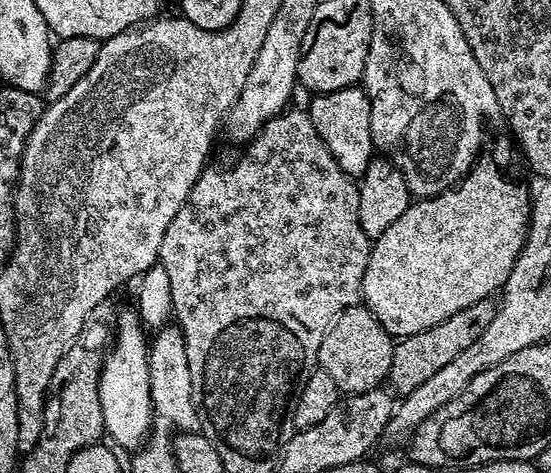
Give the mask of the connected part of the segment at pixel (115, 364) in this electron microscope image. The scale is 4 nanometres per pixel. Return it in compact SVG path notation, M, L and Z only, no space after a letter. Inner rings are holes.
M136 309L120 311L117 320L115 345L101 365L99 404L103 404L103 424L108 441L128 452L140 451L145 445L153 424L153 401L149 379L149 346L146 327ZM122 446L122 447L121 447Z

